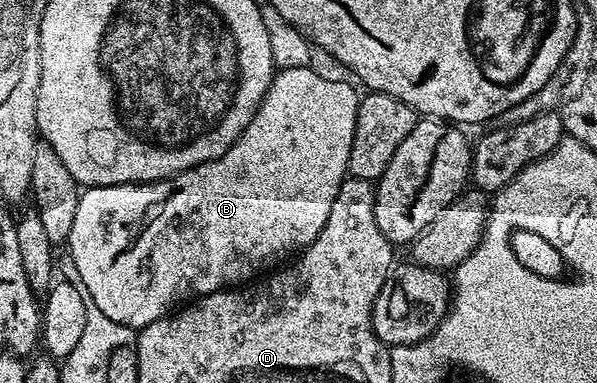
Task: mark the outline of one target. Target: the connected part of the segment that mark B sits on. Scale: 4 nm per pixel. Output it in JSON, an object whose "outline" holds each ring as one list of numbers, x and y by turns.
{"outline":[[309,65,279,69,275,73,268,92,262,97,257,112,252,116,248,128,244,128,244,132,238,137,236,144,232,144,232,148,228,148,228,152,224,152,224,156,200,164,196,168,188,168,176,176,165,178,159,182,129,182,119,186,92,186,79,193,76,204,76,220,72,220,68,253,73,260,76,260,81,279,84,280,87,291,92,292,92,300,96,300,96,308,100,308,100,312,104,312,104,316,108,316,108,320,116,320,116,324,130,326,137,332,142,327,166,317,171,313,172,308,179,304,186,304,191,300,201,298,204,294,214,294,218,290,234,288,239,284,246,284,257,279,263,272,285,263,291,256,305,250,307,246,313,244,316,236,320,236,320,232,328,220,328,212,332,212,336,192,340,192,340,184,348,177,346,165,348,164,348,152,352,152,352,136,356,132,356,112,360,94,359,91,354,91,348,83,337,82,334,78,325,78,324,75,317,74,312,69]]}

